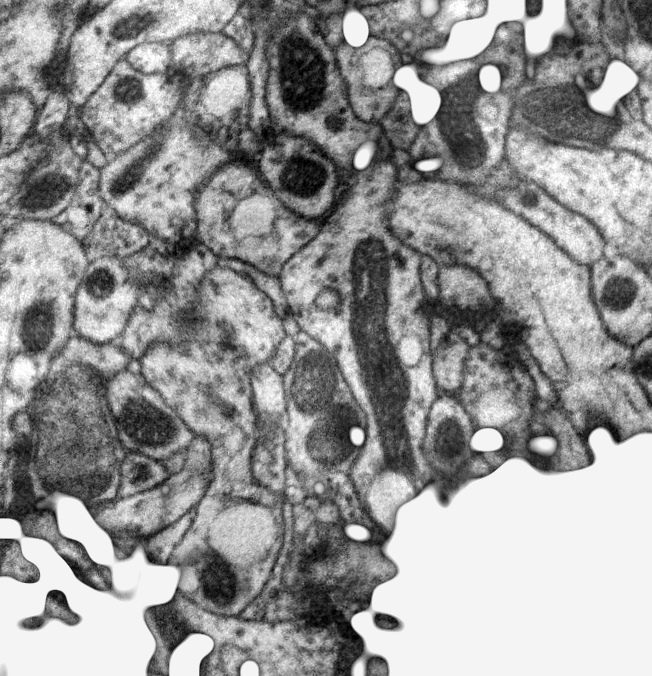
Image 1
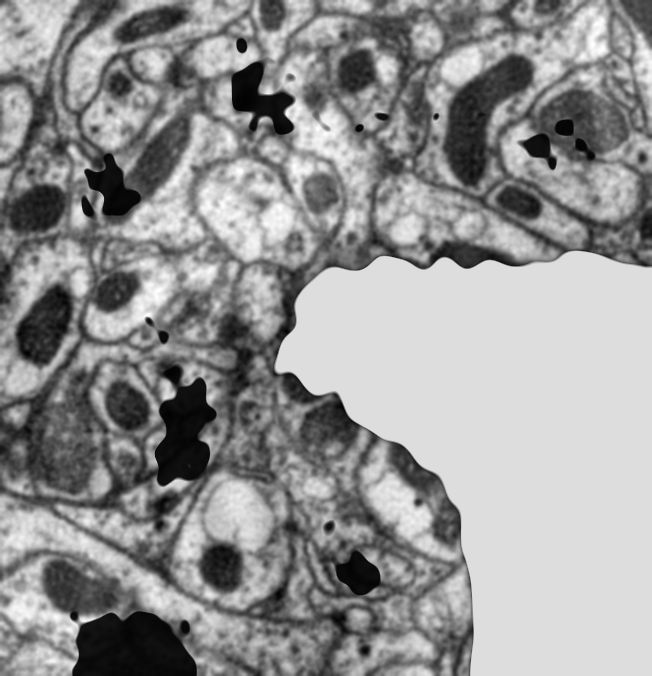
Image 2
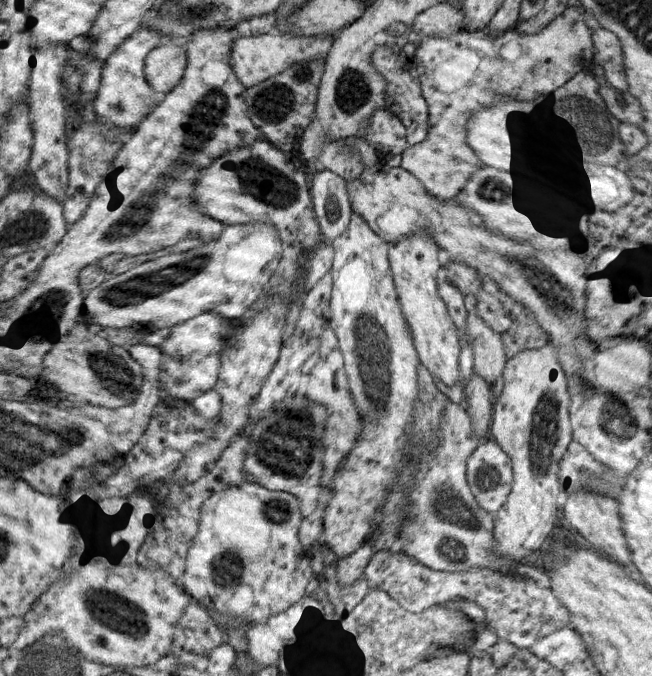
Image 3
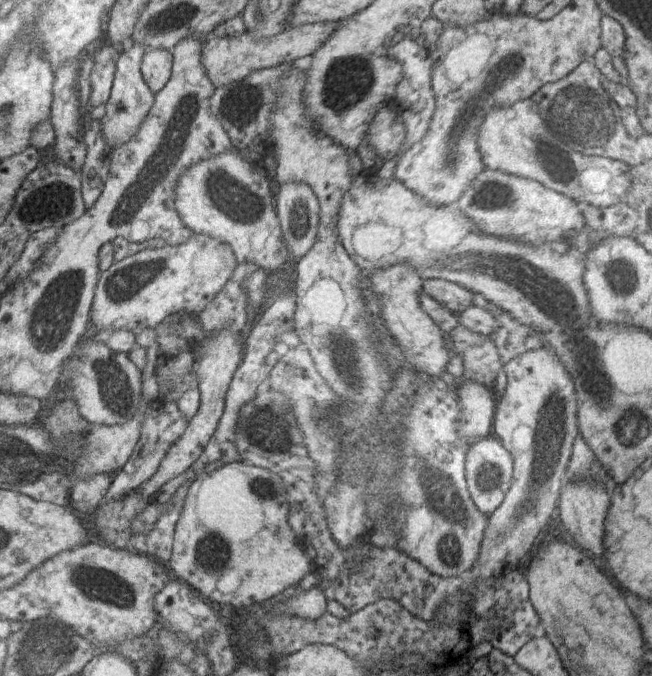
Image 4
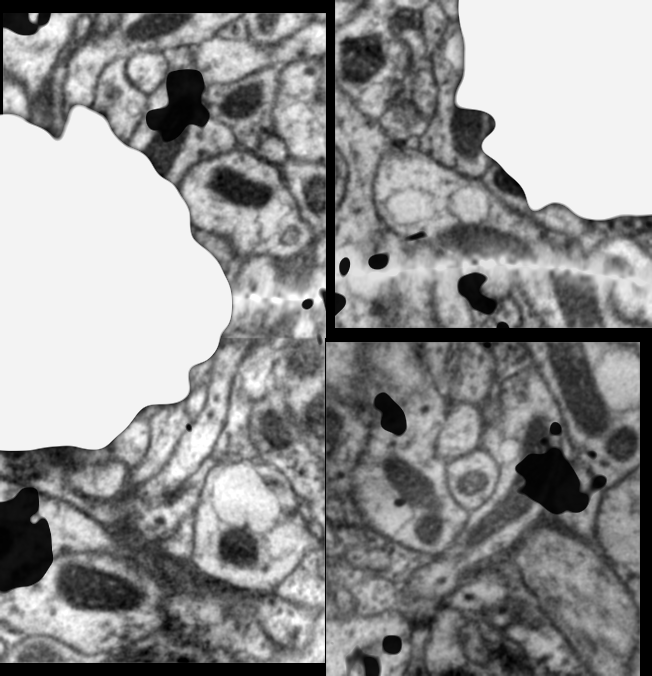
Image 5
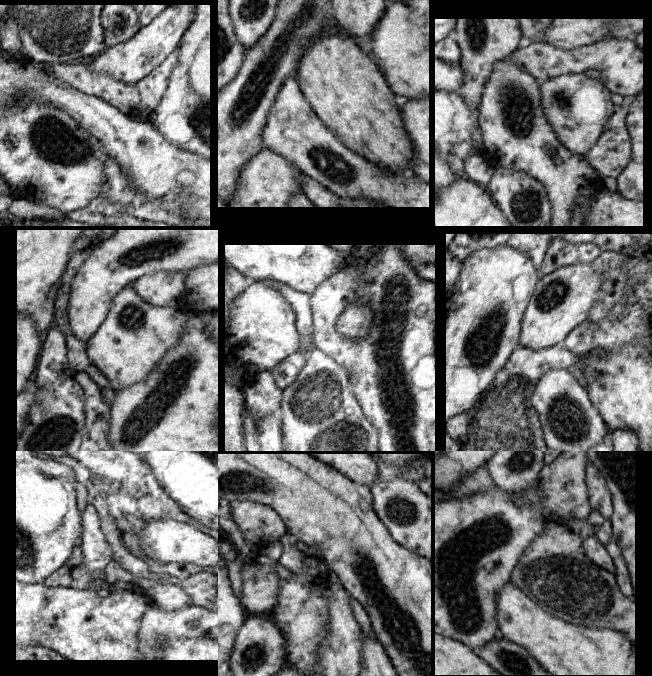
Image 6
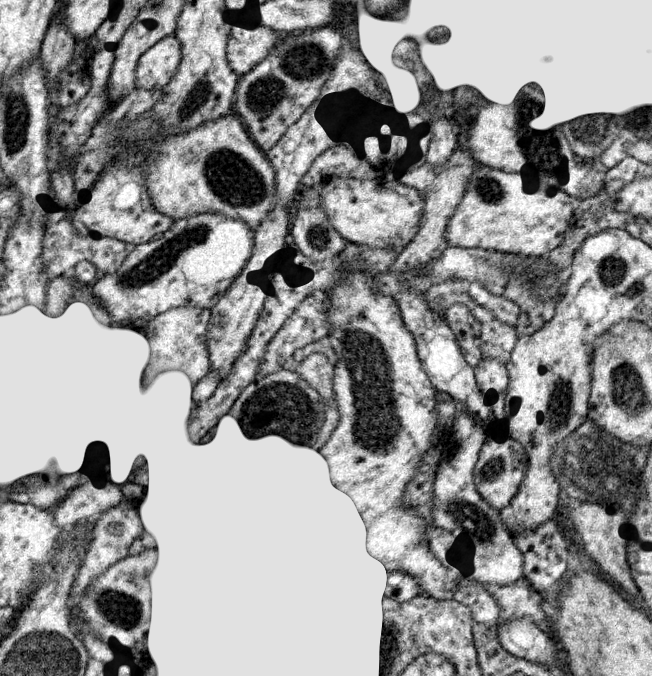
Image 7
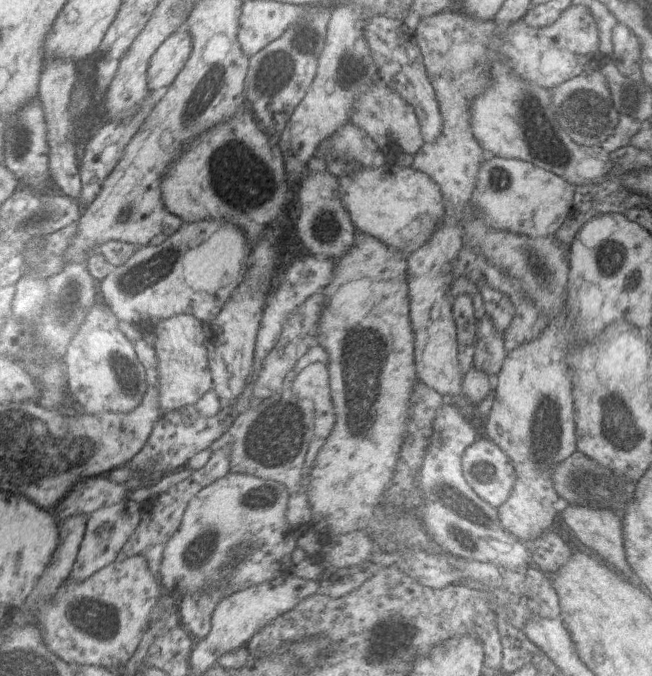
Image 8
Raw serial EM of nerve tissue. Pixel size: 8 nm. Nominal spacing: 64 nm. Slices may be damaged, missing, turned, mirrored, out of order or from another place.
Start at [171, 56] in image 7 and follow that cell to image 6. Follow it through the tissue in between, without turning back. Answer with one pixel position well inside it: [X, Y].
[160, 288]

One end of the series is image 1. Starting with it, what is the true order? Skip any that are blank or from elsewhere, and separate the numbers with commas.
1, 6, 2, 5, 4, 3, 8, 7

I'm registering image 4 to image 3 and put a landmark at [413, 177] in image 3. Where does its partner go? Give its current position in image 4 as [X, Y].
[403, 190]

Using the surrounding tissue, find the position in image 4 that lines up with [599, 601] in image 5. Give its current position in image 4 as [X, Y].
[595, 616]

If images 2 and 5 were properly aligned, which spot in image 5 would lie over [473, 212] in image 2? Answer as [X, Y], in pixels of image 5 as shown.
[476, 191]

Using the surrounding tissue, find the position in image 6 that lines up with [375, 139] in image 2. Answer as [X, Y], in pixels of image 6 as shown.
[578, 162]

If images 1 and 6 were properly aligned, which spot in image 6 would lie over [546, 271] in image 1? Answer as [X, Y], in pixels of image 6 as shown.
[332, 495]

